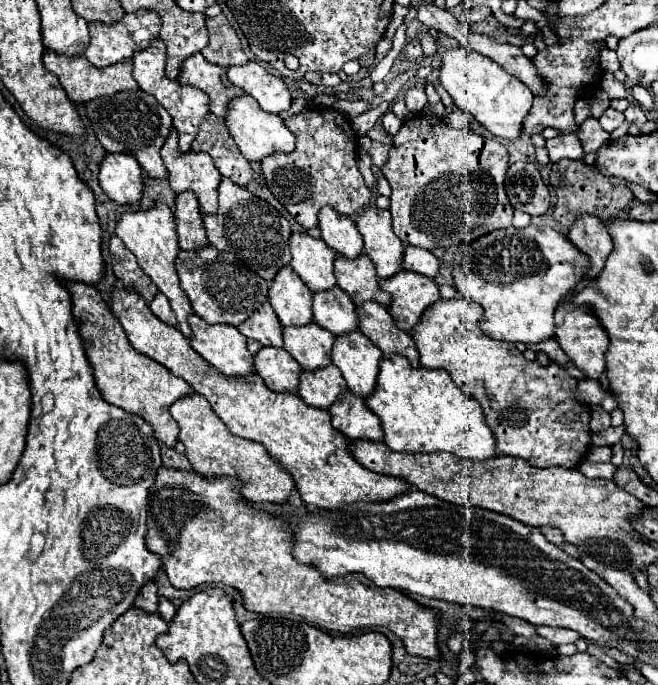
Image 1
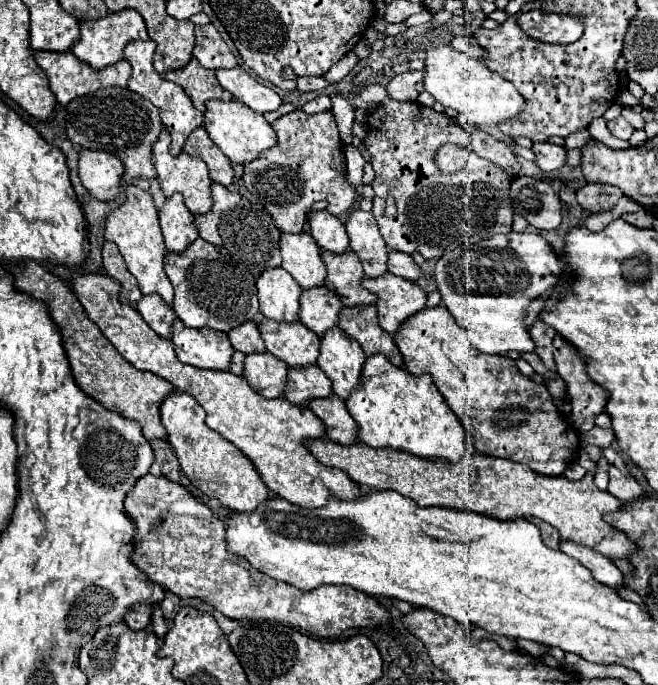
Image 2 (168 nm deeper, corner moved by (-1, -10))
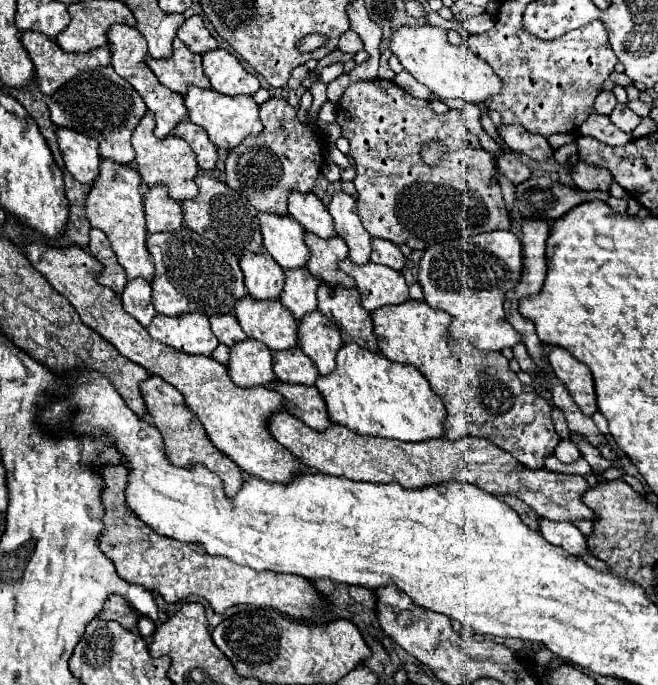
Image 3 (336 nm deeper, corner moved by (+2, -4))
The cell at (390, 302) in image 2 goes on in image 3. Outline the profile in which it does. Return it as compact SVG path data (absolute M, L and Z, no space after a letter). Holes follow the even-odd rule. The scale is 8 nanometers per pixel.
M342 260L340 268L342 272L346 272L356 280L362 306L368 312L374 312L374 308L378 310L382 306L402 304L410 300L408 284L398 270L392 270L388 266L374 264L374 262L358 266L352 260Z

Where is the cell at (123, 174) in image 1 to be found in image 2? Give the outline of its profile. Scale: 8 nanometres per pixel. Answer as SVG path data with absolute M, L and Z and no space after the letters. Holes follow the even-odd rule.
M103 150L79 152L79 178L81 184L97 200L113 200L119 194L123 164L115 154Z

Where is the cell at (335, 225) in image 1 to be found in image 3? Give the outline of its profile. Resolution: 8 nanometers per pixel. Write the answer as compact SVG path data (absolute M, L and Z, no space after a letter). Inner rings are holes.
M292 192L288 200L288 212L292 218L296 218L304 226L306 232L322 236L324 240L336 236L334 220L316 194Z

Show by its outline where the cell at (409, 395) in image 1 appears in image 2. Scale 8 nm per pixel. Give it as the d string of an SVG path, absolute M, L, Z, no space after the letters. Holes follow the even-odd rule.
M373 354L365 360L363 382L351 390L345 400L359 432L357 438L373 448L405 450L423 458L447 458L459 462L469 446L463 422L451 412L445 398L429 376L413 376L403 368L393 366L385 356Z

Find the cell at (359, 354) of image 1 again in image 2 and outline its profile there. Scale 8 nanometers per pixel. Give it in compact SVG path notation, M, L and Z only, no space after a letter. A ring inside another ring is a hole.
M331 328L321 336L317 366L327 374L333 386L333 394L347 398L349 392L361 382L361 368L365 354L361 346L347 338L341 328Z

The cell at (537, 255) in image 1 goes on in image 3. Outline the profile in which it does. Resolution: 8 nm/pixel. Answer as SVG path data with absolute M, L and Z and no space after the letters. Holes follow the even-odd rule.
M486 232L482 236L468 236L466 240L448 240L446 244L432 244L420 260L418 280L424 288L426 302L432 308L444 310L452 316L450 332L458 342L466 342L478 350L502 350L512 348L520 342L518 332L506 320L504 296L510 288L516 288L516 284L520 282L522 266L522 242L514 232Z

